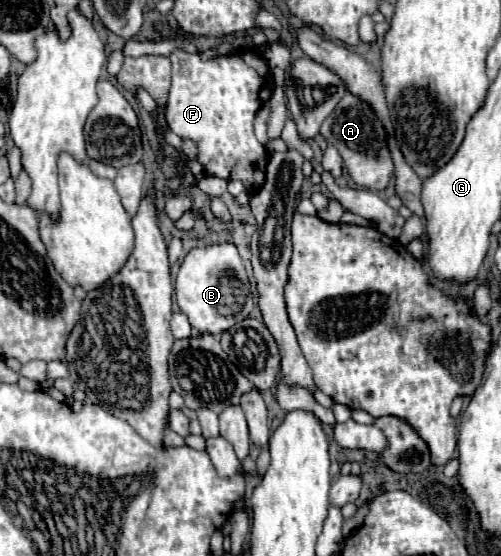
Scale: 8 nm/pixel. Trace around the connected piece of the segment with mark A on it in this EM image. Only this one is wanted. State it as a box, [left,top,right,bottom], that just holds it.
[321,91,393,191]

